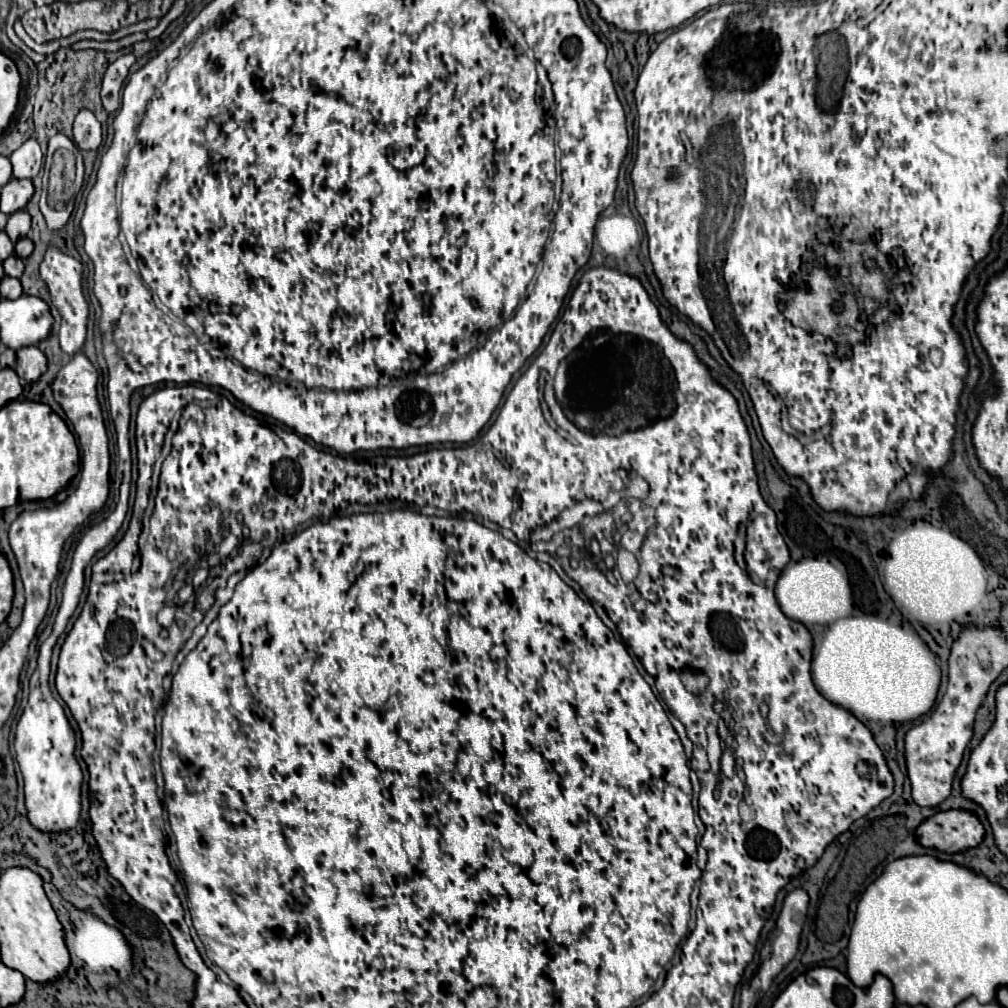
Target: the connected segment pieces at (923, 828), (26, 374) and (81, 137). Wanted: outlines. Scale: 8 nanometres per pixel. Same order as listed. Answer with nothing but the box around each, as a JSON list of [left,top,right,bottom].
[[918,810,984,852],[16,346,46,382],[73,110,103,150]]

